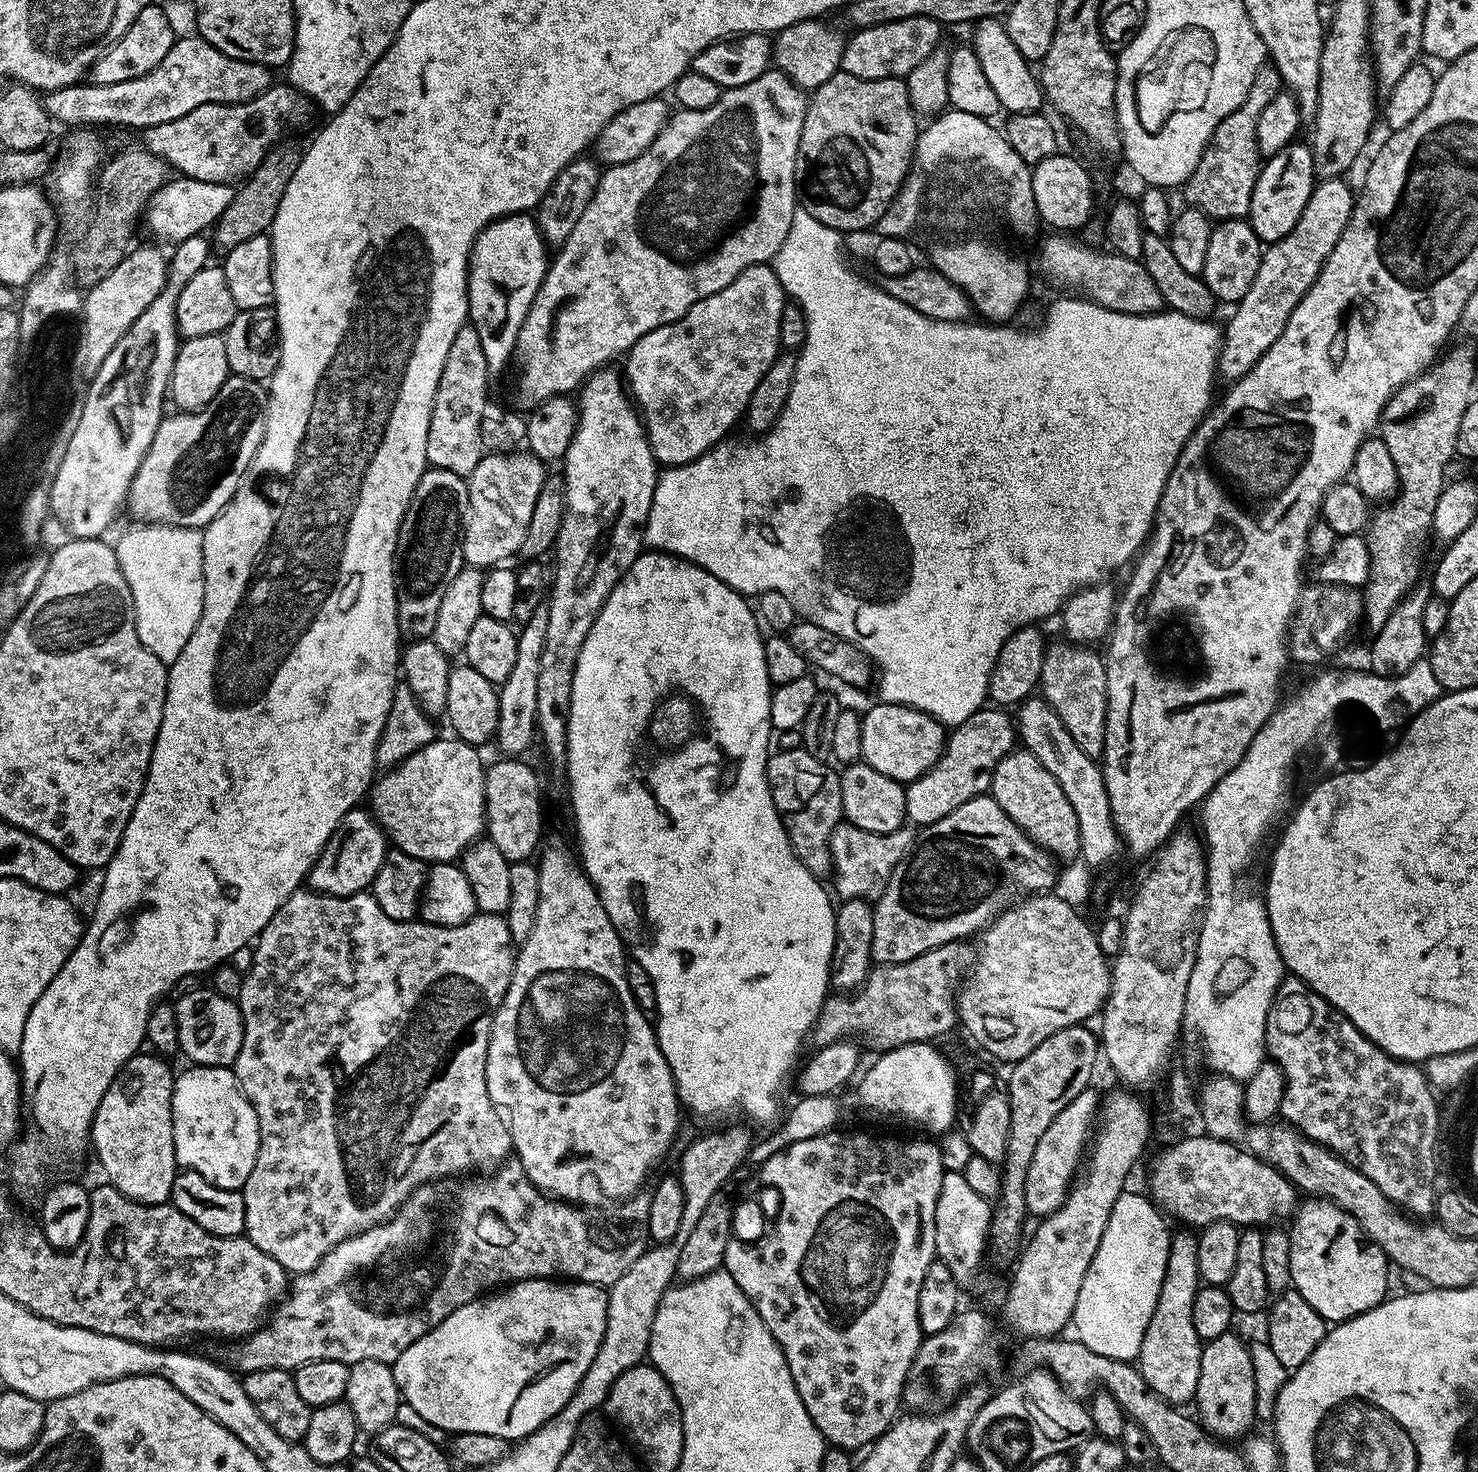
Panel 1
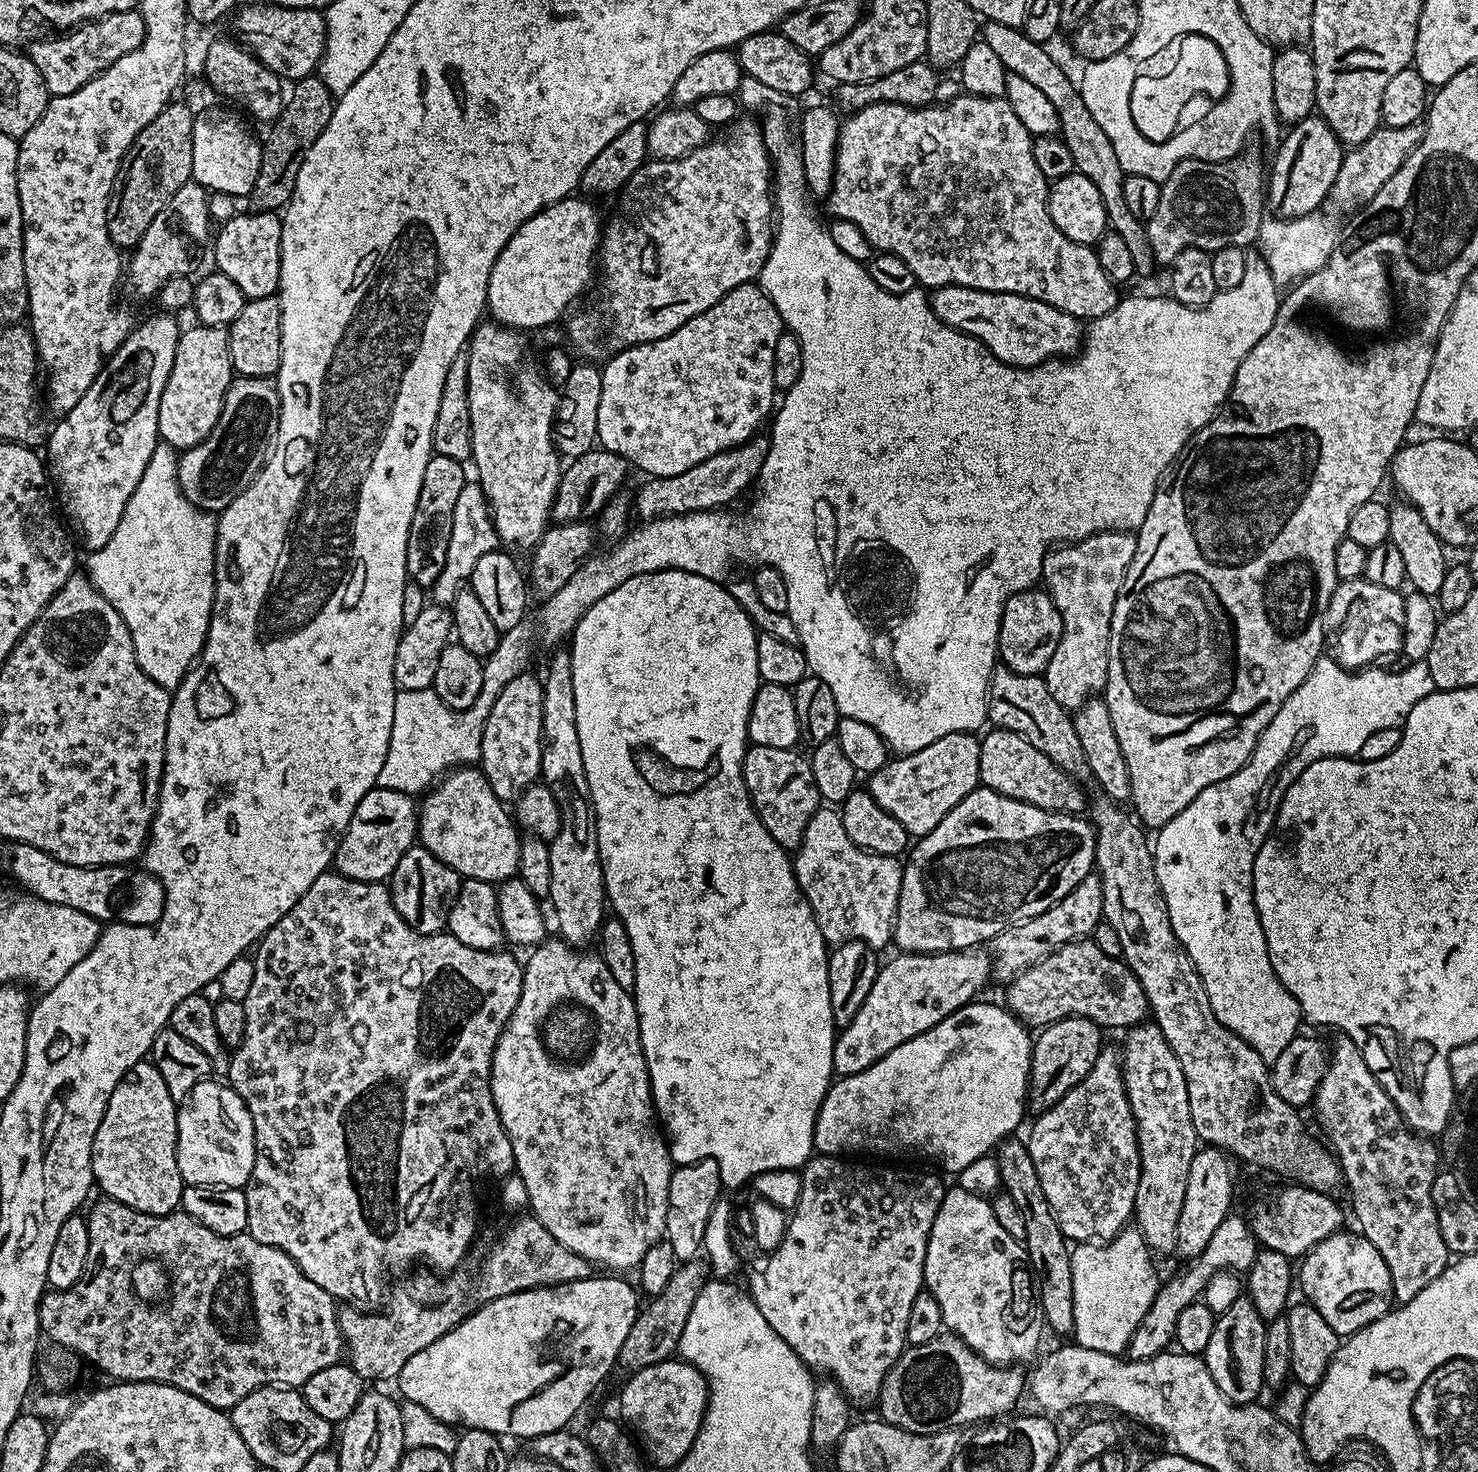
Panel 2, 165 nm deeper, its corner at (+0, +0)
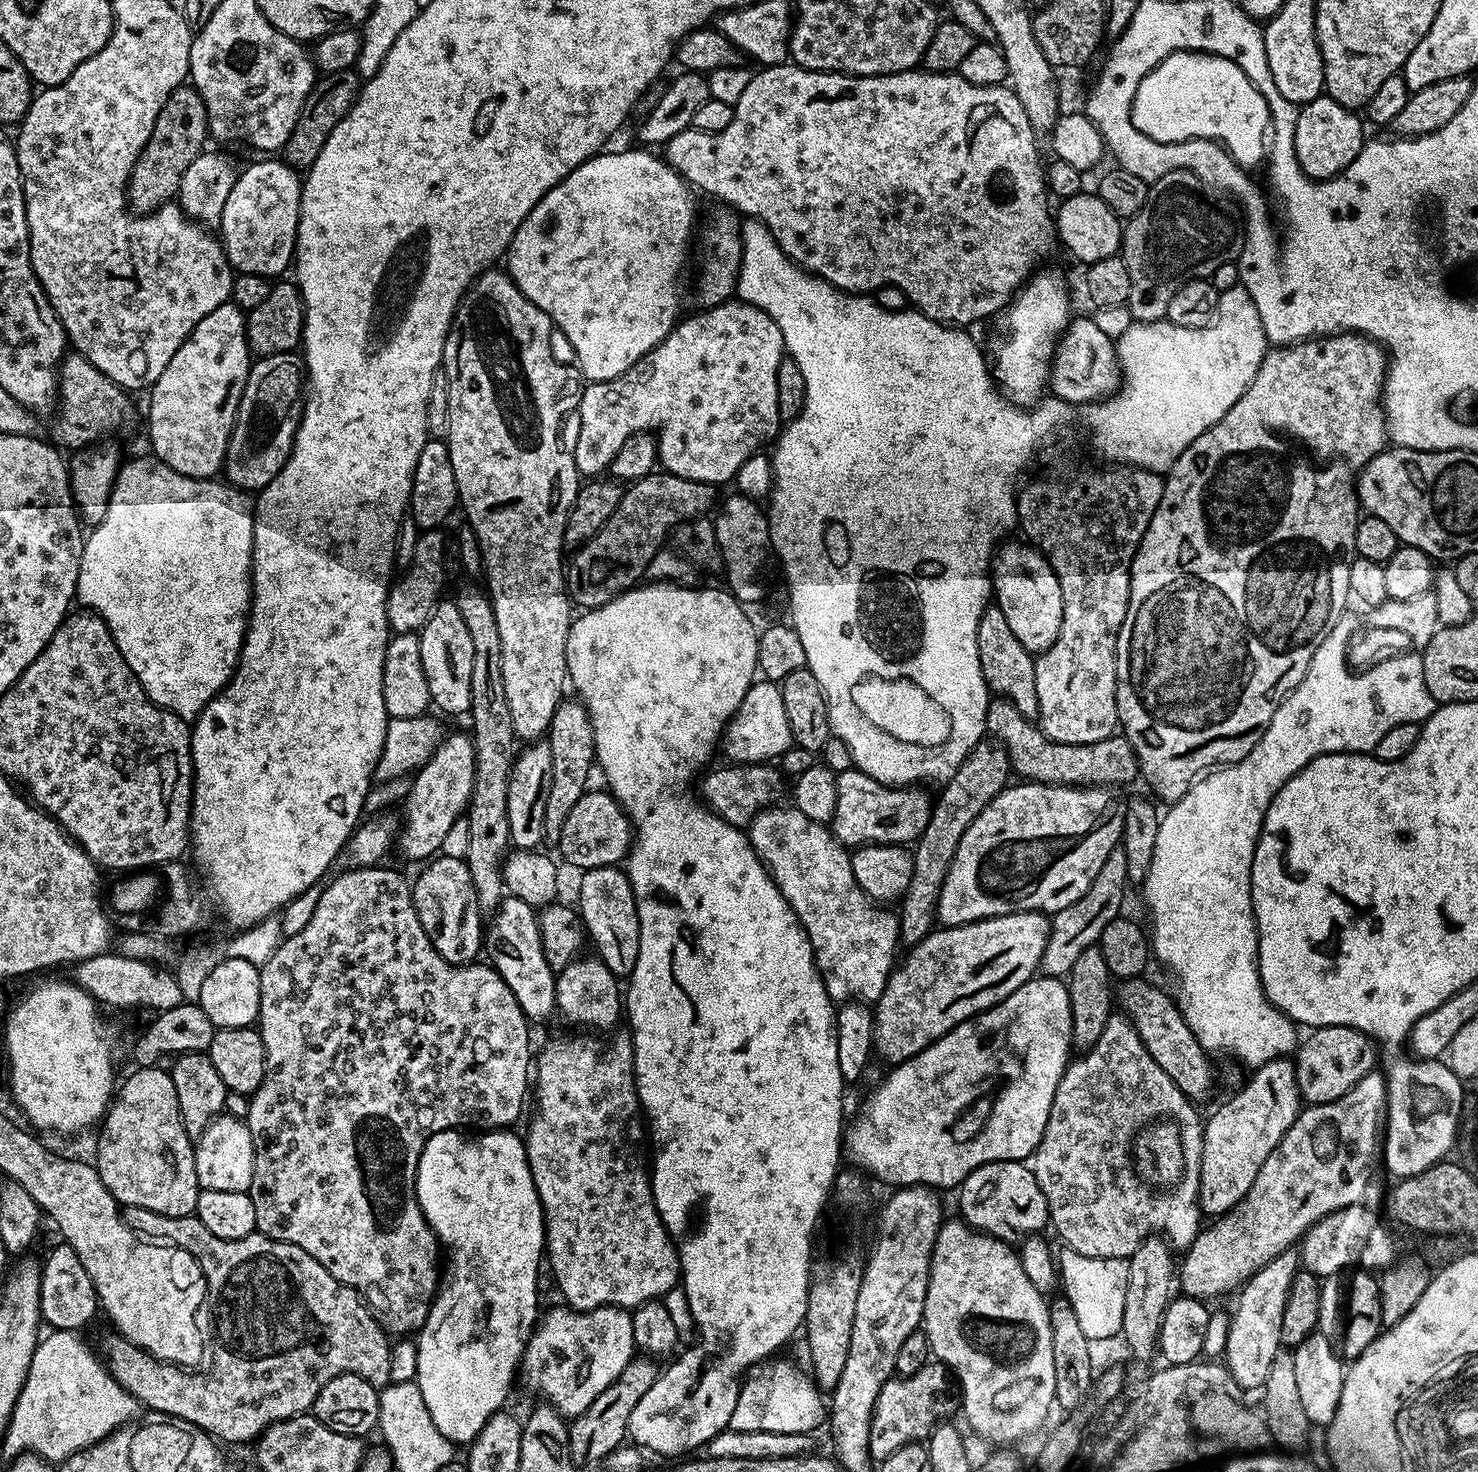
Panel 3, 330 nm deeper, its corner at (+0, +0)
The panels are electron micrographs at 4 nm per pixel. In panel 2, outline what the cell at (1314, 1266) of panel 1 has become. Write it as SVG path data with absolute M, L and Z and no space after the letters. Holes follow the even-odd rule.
M1356 1230L1335 1232L1309 1250L1298 1264L1298 1288L1341 1338L1382 1318L1394 1304L1390 1270L1386 1270L1382 1254Z

